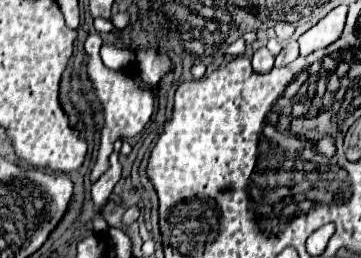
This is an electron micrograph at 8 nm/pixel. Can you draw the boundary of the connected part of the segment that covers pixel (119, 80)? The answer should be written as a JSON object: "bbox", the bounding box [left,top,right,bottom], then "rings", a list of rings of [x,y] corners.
{"bbox":[86,34,152,182],"rings":[[[90,34],[86,38],[86,52],[90,56],[90,62],[88,62],[88,76],[90,80],[94,82],[94,88],[98,92],[98,98],[104,106],[104,128],[102,128],[102,146],[100,146],[100,152],[98,152],[98,162],[96,166],[92,168],[92,182],[108,168],[108,156],[112,152],[112,144],[118,140],[118,138],[126,138],[126,136],[134,136],[138,134],[150,120],[152,116],[152,92],[150,90],[138,90],[134,84],[132,84],[132,76],[136,74],[136,64],[128,66],[126,70],[108,70],[102,60],[100,60],[100,46],[102,46],[102,40],[98,34]]]}

